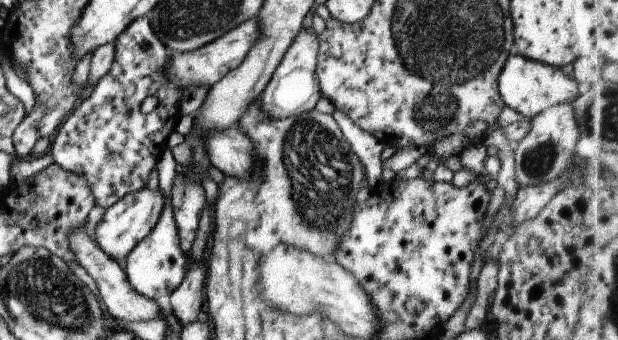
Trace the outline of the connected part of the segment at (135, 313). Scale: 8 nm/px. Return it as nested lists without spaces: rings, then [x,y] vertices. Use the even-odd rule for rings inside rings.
[[[83,226],[77,229],[69,237],[70,249],[73,250],[75,261],[82,267],[88,276],[96,283],[96,288],[99,291],[102,308],[108,312],[113,319],[126,322],[145,322],[156,320],[161,317],[159,305],[151,299],[145,298],[137,294],[127,282],[127,277],[123,272],[122,264],[109,258],[100,248],[84,233]]]

